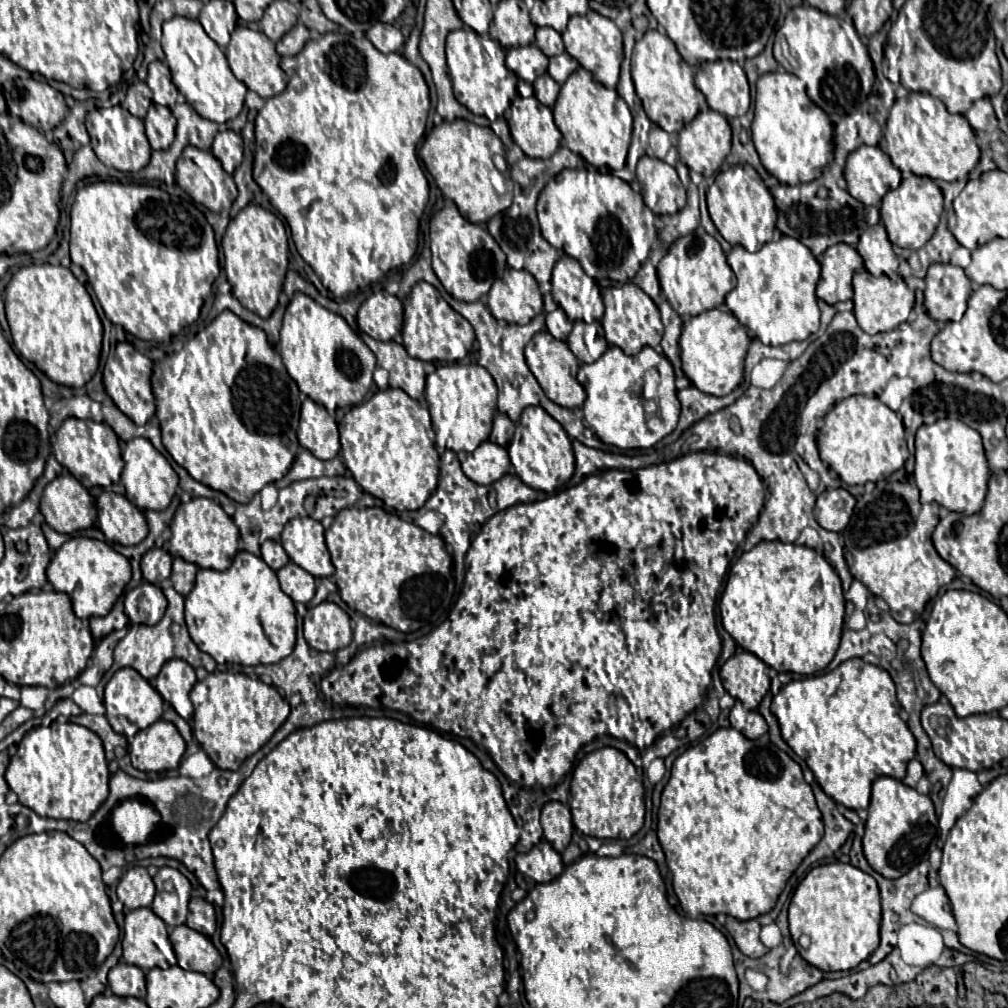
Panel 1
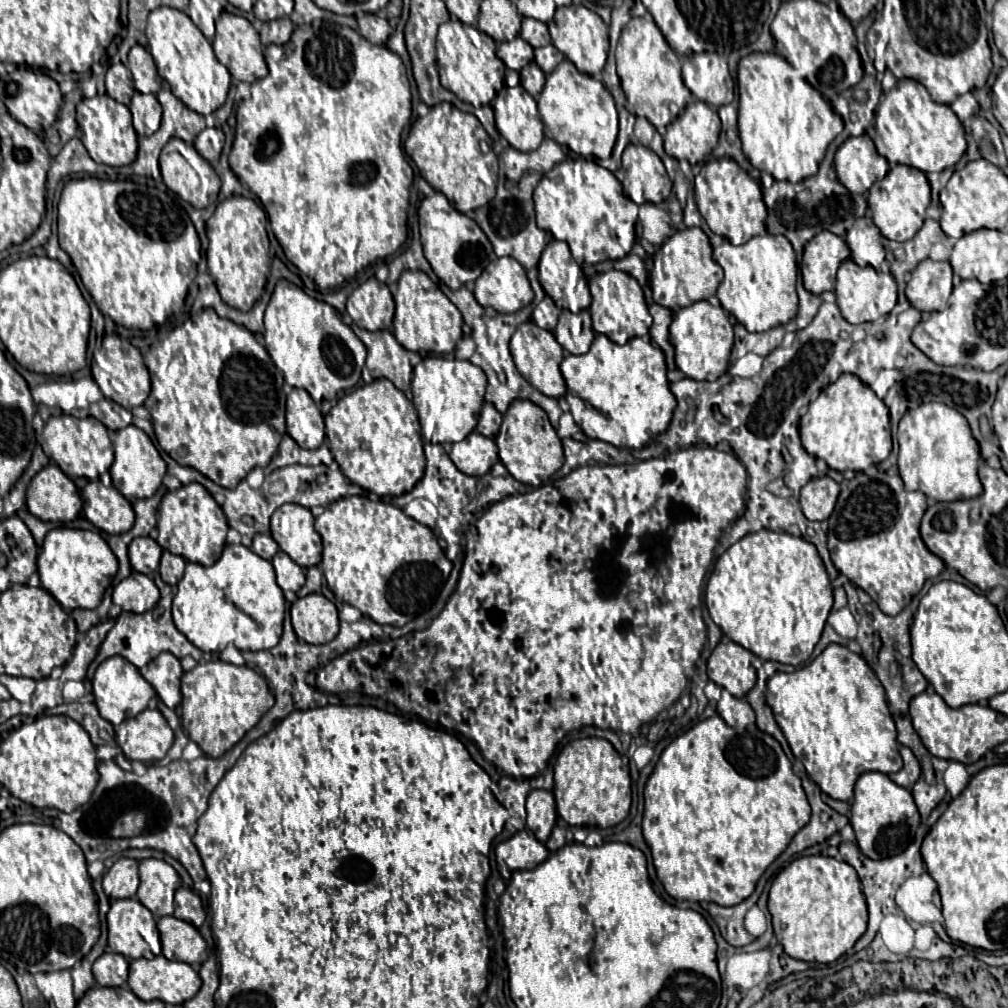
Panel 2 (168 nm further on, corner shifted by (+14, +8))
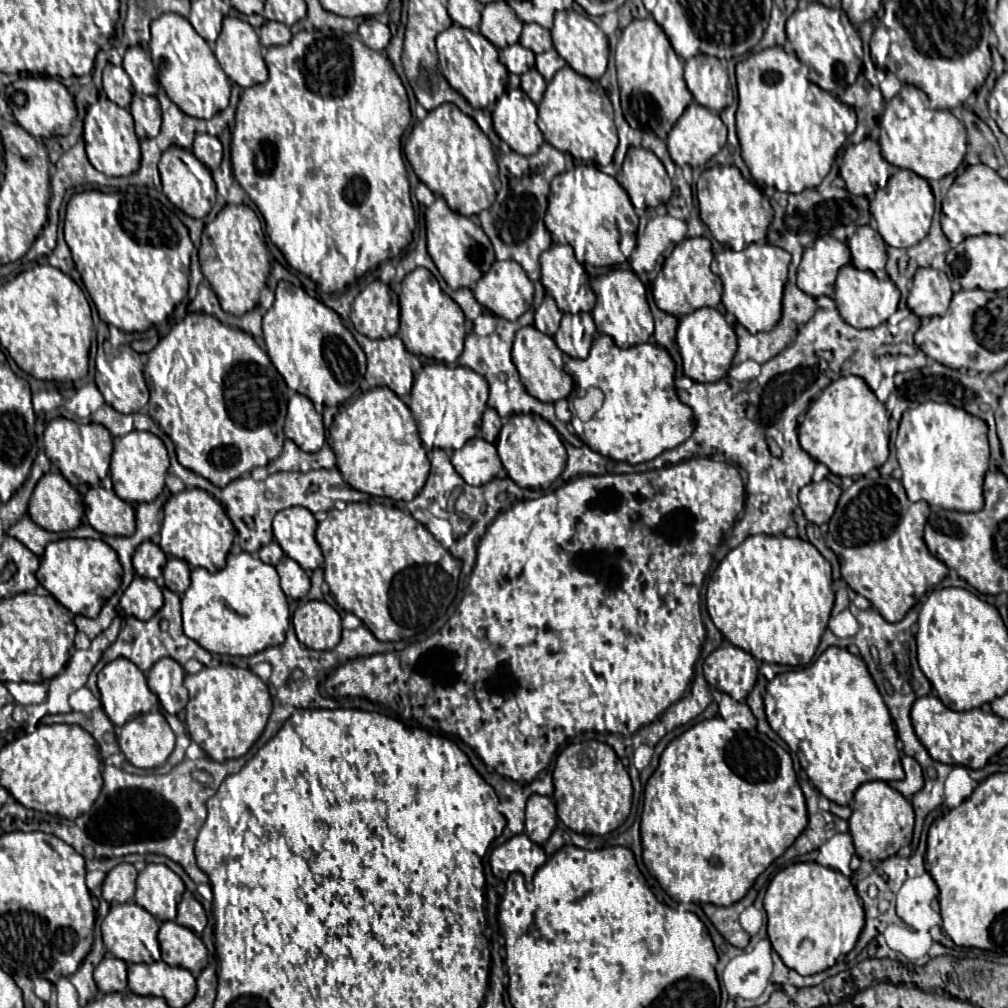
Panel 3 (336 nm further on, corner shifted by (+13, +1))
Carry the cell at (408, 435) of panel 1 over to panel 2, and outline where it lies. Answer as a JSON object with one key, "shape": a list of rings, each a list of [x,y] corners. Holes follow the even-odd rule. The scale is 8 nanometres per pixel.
{"shape":[[[377,379],[341,397],[325,417],[325,435],[341,471],[375,495],[409,493],[423,477],[425,453],[417,411],[389,379]]]}

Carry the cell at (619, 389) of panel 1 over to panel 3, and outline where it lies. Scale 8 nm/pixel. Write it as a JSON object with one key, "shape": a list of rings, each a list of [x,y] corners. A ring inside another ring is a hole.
{"shape":[[[600,336],[594,340],[590,356],[586,360],[568,360],[564,372],[572,376],[576,392],[586,392],[588,388],[604,392],[602,408],[588,422],[582,422],[582,430],[578,432],[582,438],[586,426],[584,442],[594,452],[628,464],[640,464],[690,438],[694,428],[692,410],[678,400],[674,390],[674,362],[658,344],[646,342],[622,350],[610,336]]]}

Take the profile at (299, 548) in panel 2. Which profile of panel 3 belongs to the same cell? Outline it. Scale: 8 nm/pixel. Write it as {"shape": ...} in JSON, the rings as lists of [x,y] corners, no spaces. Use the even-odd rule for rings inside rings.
{"shape":[[[302,506],[280,510],[274,516],[272,528],[274,540],[280,544],[286,556],[298,560],[298,564],[302,564],[302,568],[306,570],[316,570],[322,566],[324,556],[314,538],[316,518],[310,510]]]}

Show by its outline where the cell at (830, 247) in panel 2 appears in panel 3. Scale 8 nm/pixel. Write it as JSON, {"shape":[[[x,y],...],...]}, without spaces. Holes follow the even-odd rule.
{"shape":[[[822,236],[806,248],[798,268],[798,288],[814,298],[834,296],[834,282],[840,266],[850,262],[846,244],[832,236]]]}

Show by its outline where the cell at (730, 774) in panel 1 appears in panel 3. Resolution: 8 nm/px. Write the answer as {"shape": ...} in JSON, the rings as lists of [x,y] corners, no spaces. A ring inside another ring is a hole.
{"shape":[[[712,718],[674,738],[646,784],[640,824],[644,864],[676,902],[732,906],[748,894],[754,880],[784,854],[806,824],[806,800],[796,786],[790,754],[758,730],[736,734],[722,718]]]}

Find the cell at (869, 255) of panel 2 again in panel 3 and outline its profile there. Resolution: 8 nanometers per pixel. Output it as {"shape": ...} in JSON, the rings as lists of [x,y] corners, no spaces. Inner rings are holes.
{"shape":[[[858,226],[856,234],[848,240],[852,264],[858,270],[882,270],[886,266],[886,244],[872,226]]]}

